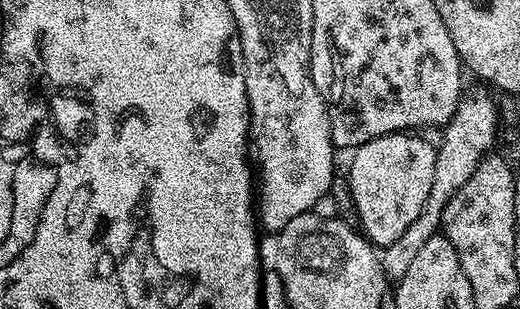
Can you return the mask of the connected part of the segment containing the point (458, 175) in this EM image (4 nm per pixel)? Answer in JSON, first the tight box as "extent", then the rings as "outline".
{"extent":[380,95,500,281],"outline":[[[468,95],[461,98],[456,112],[452,114],[452,120],[442,129],[444,140],[438,143],[436,164],[434,165],[434,185],[430,185],[430,197],[426,197],[426,205],[418,217],[414,217],[410,229],[402,233],[398,241],[383,248],[380,255],[380,264],[384,266],[384,274],[389,280],[398,281],[410,269],[418,249],[430,241],[441,230],[440,218],[444,207],[454,197],[454,193],[466,181],[470,181],[470,173],[478,169],[485,155],[493,150],[496,143],[496,126],[500,123],[500,115],[496,112],[496,103],[488,95]]]}

